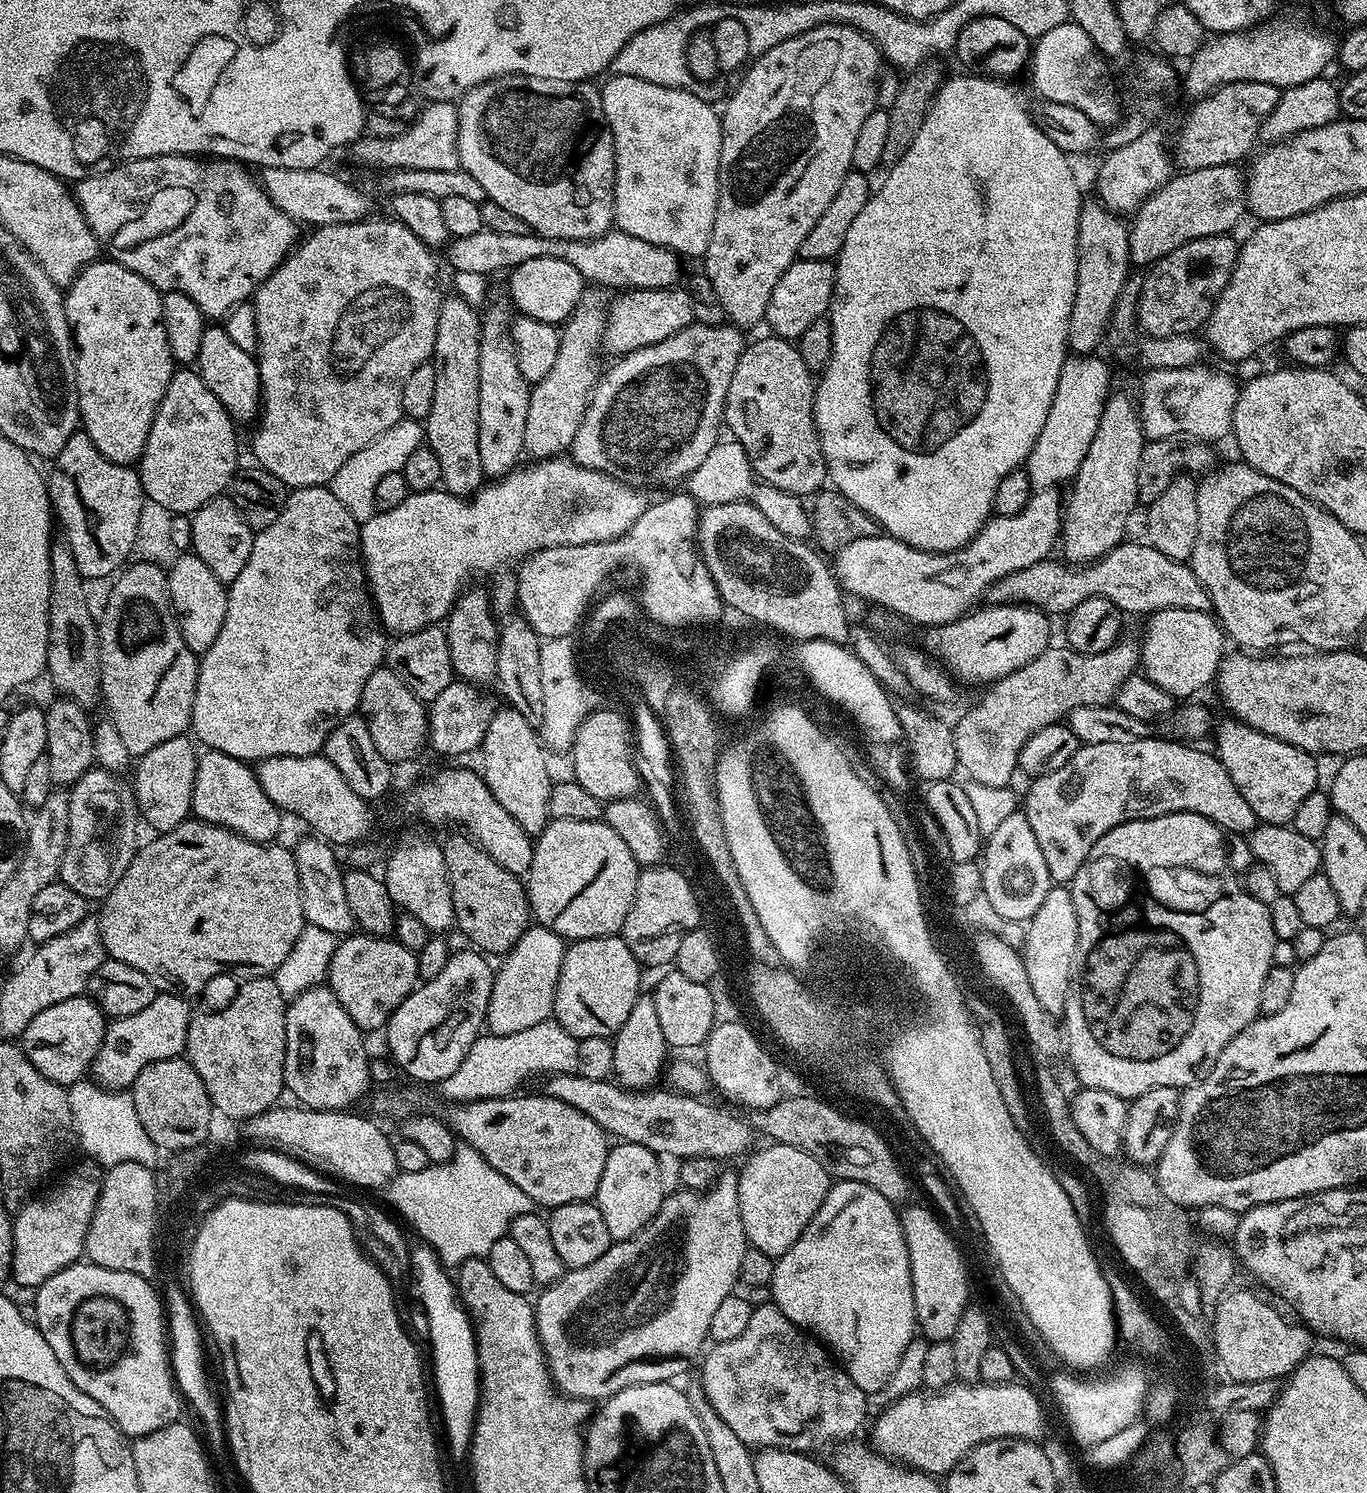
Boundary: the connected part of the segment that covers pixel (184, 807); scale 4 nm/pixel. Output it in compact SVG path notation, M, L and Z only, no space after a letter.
M187 735L175 736L170 738L170 742L162 742L162 746L154 746L154 750L150 750L135 761L134 771L130 776L132 795L136 798L139 815L143 823L145 820L150 827L156 828L152 830L157 833L177 828L182 821L189 819L192 811L198 748L191 739L190 741L188 739Z

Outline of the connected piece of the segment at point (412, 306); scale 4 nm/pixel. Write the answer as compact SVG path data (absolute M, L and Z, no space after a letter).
M369 218L353 224L331 224L316 228L308 237L301 239L296 247L288 253L288 257L260 283L256 289L256 348L254 355L260 371L260 411L256 433L252 436L252 452L256 455L255 463L265 468L274 478L284 483L285 488L305 488L306 486L331 485L334 474L346 458L351 458L362 450L378 434L386 434L394 422L403 416L402 386L406 386L406 378L418 370L418 366L429 363L434 350L434 334L438 330L438 310L442 299L440 280L436 277L436 260L433 249L413 234L400 220L376 220Z

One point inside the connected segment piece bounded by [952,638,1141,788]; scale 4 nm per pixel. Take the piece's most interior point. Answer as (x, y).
(989, 738)

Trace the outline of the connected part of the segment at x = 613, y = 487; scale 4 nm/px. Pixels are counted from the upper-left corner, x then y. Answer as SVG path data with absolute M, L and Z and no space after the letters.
M564 454L549 456L547 460L538 460L529 463L529 465L529 468L517 466L508 475L485 483L480 491L473 492L470 498L455 496L443 490L412 492L406 498L406 502L402 502L399 506L394 506L394 510L375 511L370 519L360 524L360 554L364 561L364 575L368 581L370 595L374 601L374 611L379 616L380 623L384 625L385 629L393 637L405 636L423 628L439 625L447 617L448 612L452 609L456 599L460 597L461 592L465 591L466 585L469 583L469 581L467 582L468 576L474 575L475 572L493 571L492 573L495 573L497 571L495 568L499 564L506 563L508 556L510 559L516 560L515 562L520 562L523 561L524 557L529 556L531 552L537 552L550 546L578 546L586 542L613 540L622 534L626 534L626 530L630 530L630 526L634 526L634 522L638 522L638 518L642 518L642 514L650 503L650 497L644 493L647 491L641 490L637 485L628 484L625 480L619 480L605 472L590 470Z

